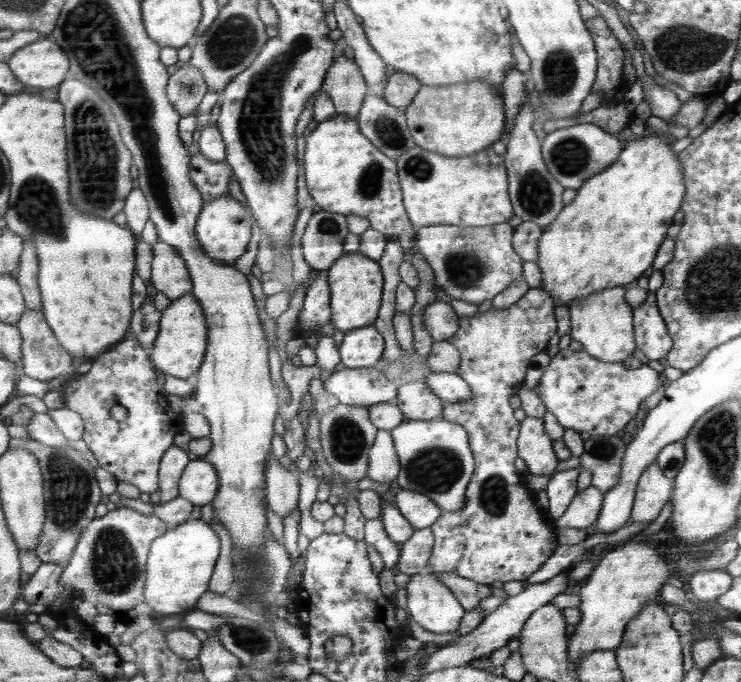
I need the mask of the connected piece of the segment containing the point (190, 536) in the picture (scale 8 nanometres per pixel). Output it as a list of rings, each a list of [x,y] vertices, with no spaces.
[[[202,519],[190,520],[166,531],[153,545],[149,556],[149,579],[145,595],[155,614],[182,614],[182,610],[196,609],[209,588],[220,551],[220,538]]]

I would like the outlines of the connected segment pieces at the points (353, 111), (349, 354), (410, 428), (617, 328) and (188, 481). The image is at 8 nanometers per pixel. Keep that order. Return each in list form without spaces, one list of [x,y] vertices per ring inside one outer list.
[[[343,55],[333,62],[328,78],[325,79],[325,84],[318,93],[324,93],[324,91],[328,93],[337,114],[356,117],[367,90],[364,77],[354,60]]]
[[[374,325],[344,333],[338,347],[345,368],[373,367],[385,352],[385,339]]]
[[[442,416],[432,420],[407,419],[394,430],[390,430],[390,435],[400,461],[400,473],[395,479],[401,489],[425,494],[441,508],[442,513],[456,513],[465,507],[467,487],[473,476],[475,464],[468,434],[462,425]]]
[[[622,285],[596,291],[588,297],[574,299],[569,306],[572,340],[578,340],[587,353],[606,362],[624,362],[626,357],[634,353],[636,328],[632,328],[632,307],[624,299],[626,287]]]
[[[205,458],[191,460],[184,467],[178,484],[181,498],[202,506],[212,503],[219,490],[220,482],[216,469]]]

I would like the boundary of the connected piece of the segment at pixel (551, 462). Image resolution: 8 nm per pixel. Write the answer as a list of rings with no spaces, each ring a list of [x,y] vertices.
[[[526,417],[521,424],[521,438],[518,439],[519,456],[526,473],[549,476],[558,466],[559,460],[552,452],[552,440],[544,432],[542,418]]]

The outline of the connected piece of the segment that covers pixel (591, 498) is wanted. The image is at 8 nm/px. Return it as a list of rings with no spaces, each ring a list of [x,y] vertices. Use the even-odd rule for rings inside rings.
[[[590,486],[581,494],[576,494],[568,509],[558,518],[558,530],[563,528],[586,528],[599,519],[605,494]]]

